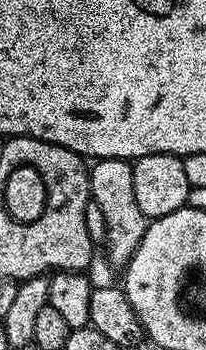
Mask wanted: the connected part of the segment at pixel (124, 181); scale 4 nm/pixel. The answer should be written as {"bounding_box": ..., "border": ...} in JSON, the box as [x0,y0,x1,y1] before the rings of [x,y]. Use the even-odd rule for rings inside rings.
{"bounding_box":[90,158,149,268],"border":[[[101,158],[90,167],[91,200],[101,208],[107,225],[107,258],[118,268],[126,267],[133,252],[141,244],[149,225],[149,219],[137,204],[137,195],[133,192],[133,165],[126,158]]]}

